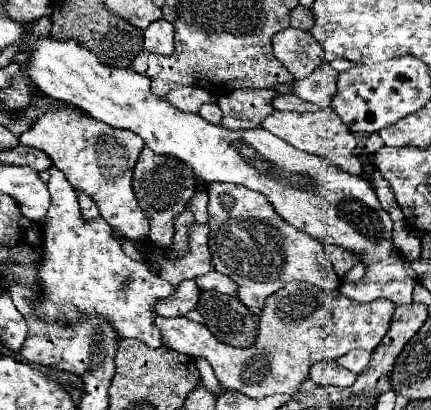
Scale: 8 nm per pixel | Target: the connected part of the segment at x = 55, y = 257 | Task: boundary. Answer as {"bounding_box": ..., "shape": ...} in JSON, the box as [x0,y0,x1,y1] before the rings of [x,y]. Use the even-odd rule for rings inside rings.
{"bounding_box":[37,166,175,348],"shape":[[[55,166],[47,182],[51,206],[45,218],[45,252],[39,268],[37,314],[45,322],[77,322],[83,314],[105,316],[123,338],[139,338],[149,348],[163,346],[155,326],[157,298],[169,298],[175,288],[149,272],[145,262],[131,260],[113,238],[111,226],[103,220],[85,220],[79,210],[77,192]]]}

